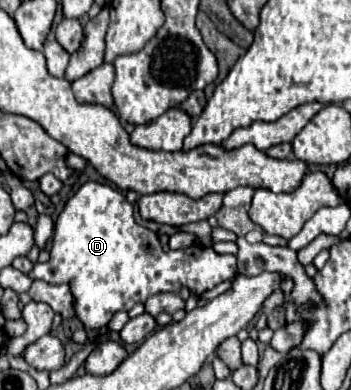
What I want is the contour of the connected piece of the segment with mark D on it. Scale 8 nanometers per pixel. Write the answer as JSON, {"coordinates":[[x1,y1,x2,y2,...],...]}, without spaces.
{"coordinates":[[86,182,64,206,54,224,50,260,36,264,28,276,48,284,68,284,74,296,76,318,86,330,108,326,120,310,160,292,178,292,186,286,198,296,236,276,236,256,216,254,206,246,164,252,156,232,136,224,134,208,122,192,108,184]]}

